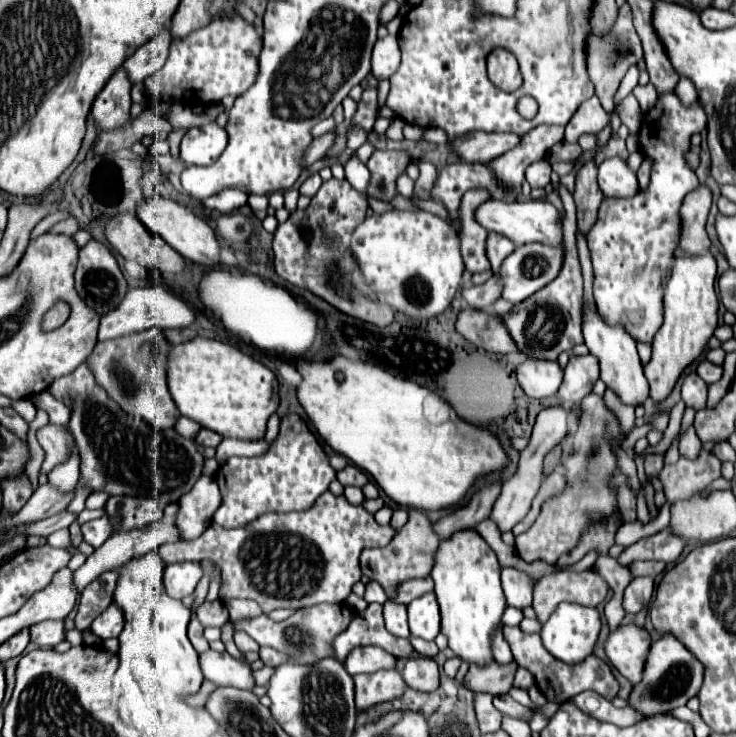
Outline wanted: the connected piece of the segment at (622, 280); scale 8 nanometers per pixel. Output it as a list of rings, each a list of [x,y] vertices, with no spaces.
[[[665,94],[657,100],[655,108],[651,108],[643,120],[641,134],[639,134],[639,148],[645,156],[653,158],[653,172],[647,190],[639,192],[635,198],[621,198],[621,200],[603,200],[599,208],[599,220],[587,234],[587,244],[591,250],[593,272],[595,272],[595,302],[601,318],[609,322],[609,326],[625,326],[635,342],[651,344],[653,336],[661,328],[663,322],[663,294],[665,284],[669,280],[673,262],[675,262],[675,248],[679,248],[681,238],[681,202],[683,198],[699,186],[695,172],[685,162],[685,152],[689,150],[691,134],[701,132],[707,126],[707,116],[699,102],[685,108],[677,94]]]

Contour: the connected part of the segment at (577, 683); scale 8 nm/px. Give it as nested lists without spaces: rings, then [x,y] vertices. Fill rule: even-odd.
[[[505,626],[505,628],[503,628],[503,634],[505,634],[505,638],[507,638],[509,646],[511,646],[511,652],[513,652],[515,662],[517,662],[519,666],[527,668],[527,670],[533,674],[537,688],[545,694],[545,698],[547,698],[549,702],[563,704],[563,702],[571,700],[573,696],[577,696],[577,694],[583,692],[583,690],[595,690],[597,694],[601,694],[601,696],[607,698],[607,700],[613,700],[613,698],[617,696],[617,692],[619,692],[619,682],[617,682],[617,678],[613,676],[609,664],[603,662],[601,658],[597,658],[597,656],[587,656],[587,660],[569,666],[569,664],[565,664],[565,662],[553,658],[553,656],[545,650],[545,646],[543,646],[539,634],[525,634],[525,632],[521,632],[521,628],[517,628],[517,626],[515,626],[515,628]]]

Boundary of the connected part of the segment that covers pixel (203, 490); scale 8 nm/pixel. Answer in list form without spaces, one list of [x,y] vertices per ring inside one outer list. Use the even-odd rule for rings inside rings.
[[[201,476],[193,488],[179,500],[179,514],[177,514],[177,528],[181,530],[183,538],[203,534],[211,518],[221,504],[221,493],[213,476]]]

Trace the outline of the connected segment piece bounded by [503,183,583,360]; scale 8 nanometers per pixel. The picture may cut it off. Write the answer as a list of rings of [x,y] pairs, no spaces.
[[[559,183],[557,190],[565,208],[563,234],[566,252],[563,268],[551,284],[547,284],[543,290],[535,292],[529,300],[523,300],[509,314],[503,316],[503,322],[509,328],[519,350],[525,356],[535,356],[535,358],[545,358],[545,360],[557,360],[561,352],[569,352],[575,344],[583,344],[583,334],[581,334],[583,278],[581,278],[581,264],[579,264],[576,246],[576,205],[572,194],[565,190],[563,184]]]

